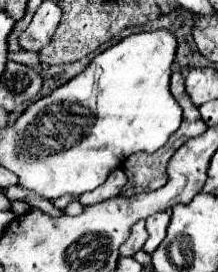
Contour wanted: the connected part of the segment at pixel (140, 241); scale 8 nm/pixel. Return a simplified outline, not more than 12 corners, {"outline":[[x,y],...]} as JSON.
{"outline":[[144,220],[132,226],[130,238],[120,246],[120,256],[142,250],[148,238]]}

